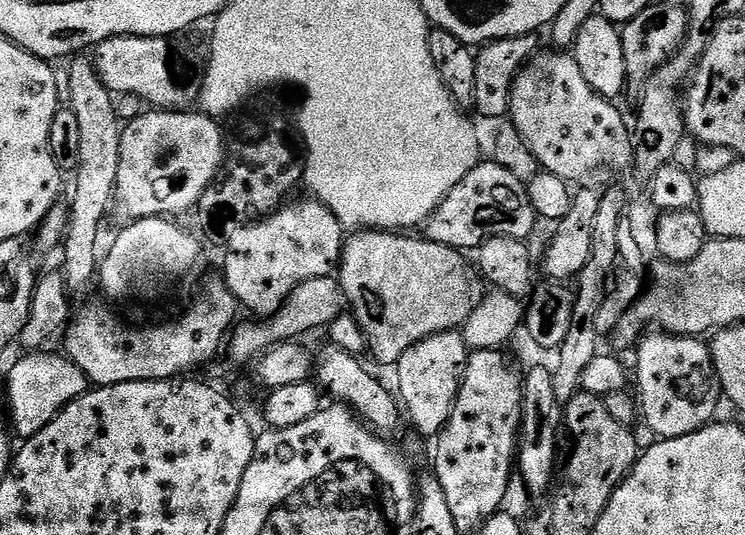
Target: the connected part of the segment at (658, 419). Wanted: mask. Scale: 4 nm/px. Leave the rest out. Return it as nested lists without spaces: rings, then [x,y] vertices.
[[[663,330],[653,333],[653,336],[645,335],[635,349],[634,384],[640,387],[638,406],[642,411],[642,420],[648,423],[649,430],[656,438],[669,440],[694,434],[717,419],[716,407],[719,406],[720,400],[722,401],[722,389],[712,361],[712,349],[703,339],[695,336],[673,336]]]

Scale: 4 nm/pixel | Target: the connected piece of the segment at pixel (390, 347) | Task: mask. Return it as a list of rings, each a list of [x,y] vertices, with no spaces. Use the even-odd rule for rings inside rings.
[[[360,230],[355,234],[347,237],[344,245],[344,253],[340,255],[340,263],[338,265],[338,279],[341,286],[344,287],[344,299],[347,307],[353,316],[356,317],[358,326],[362,326],[365,336],[368,338],[368,347],[371,355],[376,355],[376,360],[380,364],[388,364],[394,366],[402,358],[402,354],[406,354],[406,350],[410,350],[410,346],[414,346],[418,342],[422,342],[422,338],[433,336],[439,332],[450,332],[459,329],[470,318],[470,314],[474,311],[478,301],[481,299],[480,284],[481,277],[478,275],[477,269],[473,267],[463,251],[451,248],[445,244],[439,244],[427,238],[415,240],[415,235],[401,234],[396,230]]]

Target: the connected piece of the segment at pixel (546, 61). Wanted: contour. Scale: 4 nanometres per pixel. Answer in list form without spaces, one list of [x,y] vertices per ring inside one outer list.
[[[564,50],[552,52],[537,51],[536,55],[525,64],[516,76],[512,87],[512,97],[508,111],[512,124],[522,134],[526,146],[540,163],[541,169],[550,174],[558,174],[558,178],[569,182],[584,182],[591,172],[600,172],[605,168],[608,172],[624,172],[634,164],[634,136],[630,124],[615,107],[613,101],[599,96],[586,78],[582,78],[582,70],[578,70],[578,62]]]

